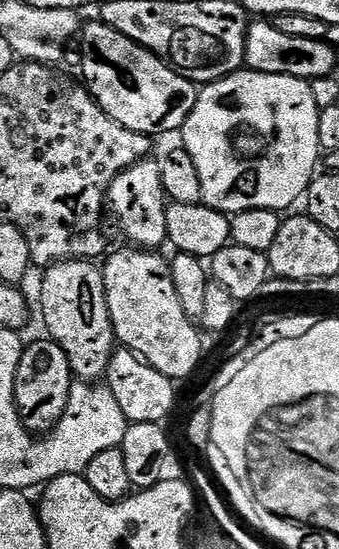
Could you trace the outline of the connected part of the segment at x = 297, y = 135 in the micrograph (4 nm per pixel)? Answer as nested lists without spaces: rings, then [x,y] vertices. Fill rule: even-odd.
[[[244,67],[220,81],[204,84],[181,130],[185,147],[189,155],[193,155],[197,175],[201,175],[202,204],[228,215],[258,209],[282,214],[290,205],[298,201],[300,204],[317,176],[318,165],[321,165],[317,139],[319,111],[317,99],[313,99],[311,82],[289,75],[258,73]]]

